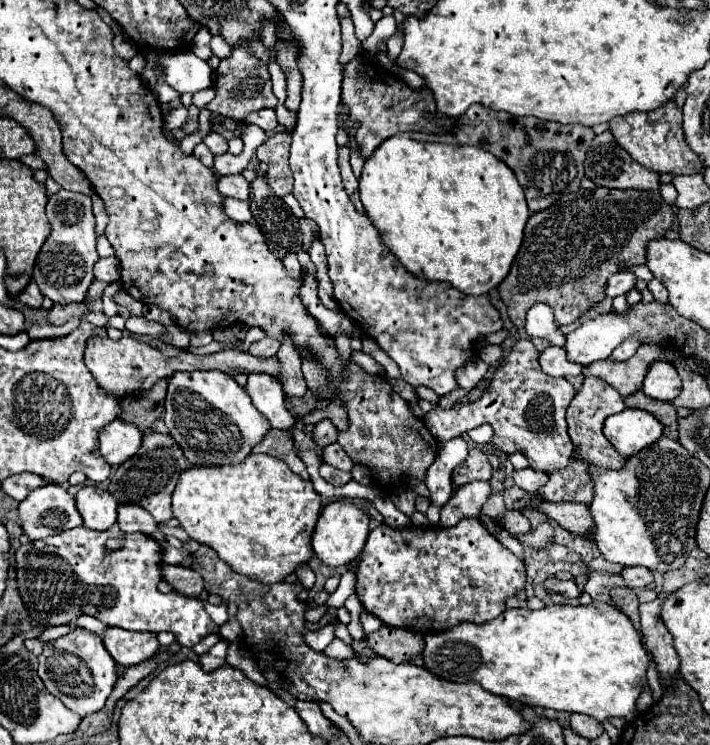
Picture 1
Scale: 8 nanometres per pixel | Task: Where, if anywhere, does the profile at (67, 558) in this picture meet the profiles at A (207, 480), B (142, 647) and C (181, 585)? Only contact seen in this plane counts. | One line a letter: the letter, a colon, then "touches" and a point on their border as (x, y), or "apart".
A: apart
B: touches (132, 630)
C: touches (185, 595)

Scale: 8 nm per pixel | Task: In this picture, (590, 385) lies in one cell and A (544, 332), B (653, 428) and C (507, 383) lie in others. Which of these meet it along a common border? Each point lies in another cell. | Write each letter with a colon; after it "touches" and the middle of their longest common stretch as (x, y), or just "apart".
A: apart
B: touches (605, 434)
C: touches (567, 426)

